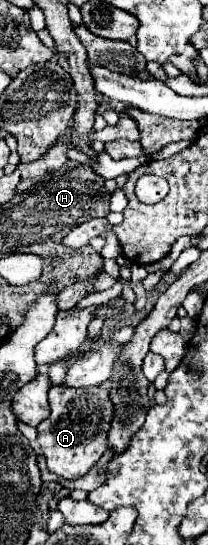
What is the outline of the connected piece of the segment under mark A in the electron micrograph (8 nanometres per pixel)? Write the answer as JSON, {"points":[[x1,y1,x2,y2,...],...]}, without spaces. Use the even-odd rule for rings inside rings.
{"points":[[56,384,50,388,48,400,52,412,46,422,38,424,38,446,46,456,50,472,64,480,78,480,90,472,108,446,108,430,114,416,110,390,104,386,70,388]]}

